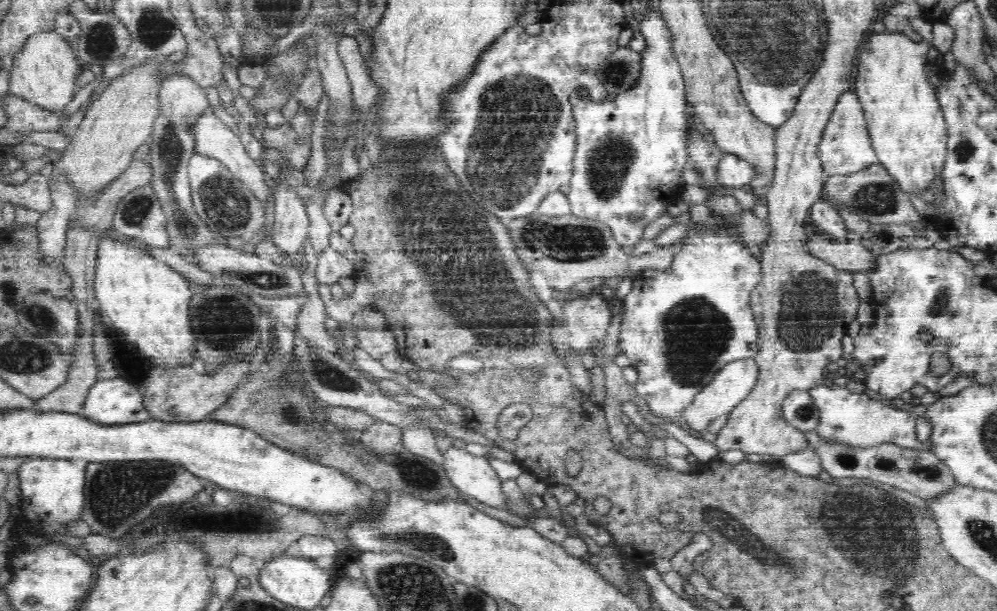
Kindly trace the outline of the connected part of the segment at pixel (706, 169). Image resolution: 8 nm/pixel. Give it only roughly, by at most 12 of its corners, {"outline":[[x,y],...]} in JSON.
{"outline":[[689,130],[689,161],[705,182],[722,152],[697,131]]}

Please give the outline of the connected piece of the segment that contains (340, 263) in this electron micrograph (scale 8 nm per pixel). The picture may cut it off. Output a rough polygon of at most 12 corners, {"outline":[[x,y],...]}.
{"outline":[[330,247],[316,252],[316,279],[330,287],[353,264]]}

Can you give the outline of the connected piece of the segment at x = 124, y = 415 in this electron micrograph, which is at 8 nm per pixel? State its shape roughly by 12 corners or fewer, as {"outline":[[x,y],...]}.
{"outline":[[97,381],[77,414],[98,425],[146,422],[142,382]]}

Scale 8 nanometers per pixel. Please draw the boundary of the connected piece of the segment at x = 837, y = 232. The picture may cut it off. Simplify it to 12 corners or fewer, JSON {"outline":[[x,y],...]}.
{"outline":[[826,203],[811,207],[816,229],[839,244],[850,244],[851,231],[840,212]]}

